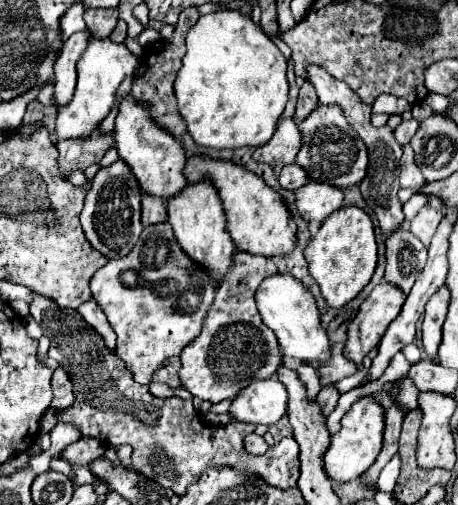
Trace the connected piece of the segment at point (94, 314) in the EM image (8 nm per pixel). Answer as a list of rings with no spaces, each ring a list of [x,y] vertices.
[[[94,299],[82,303],[78,307],[78,313],[84,317],[84,321],[88,321],[88,325],[92,325],[106,341],[108,341],[108,347],[114,349],[116,347],[116,333],[112,329],[112,325],[108,323],[106,319],[106,313],[98,307],[98,303]]]

